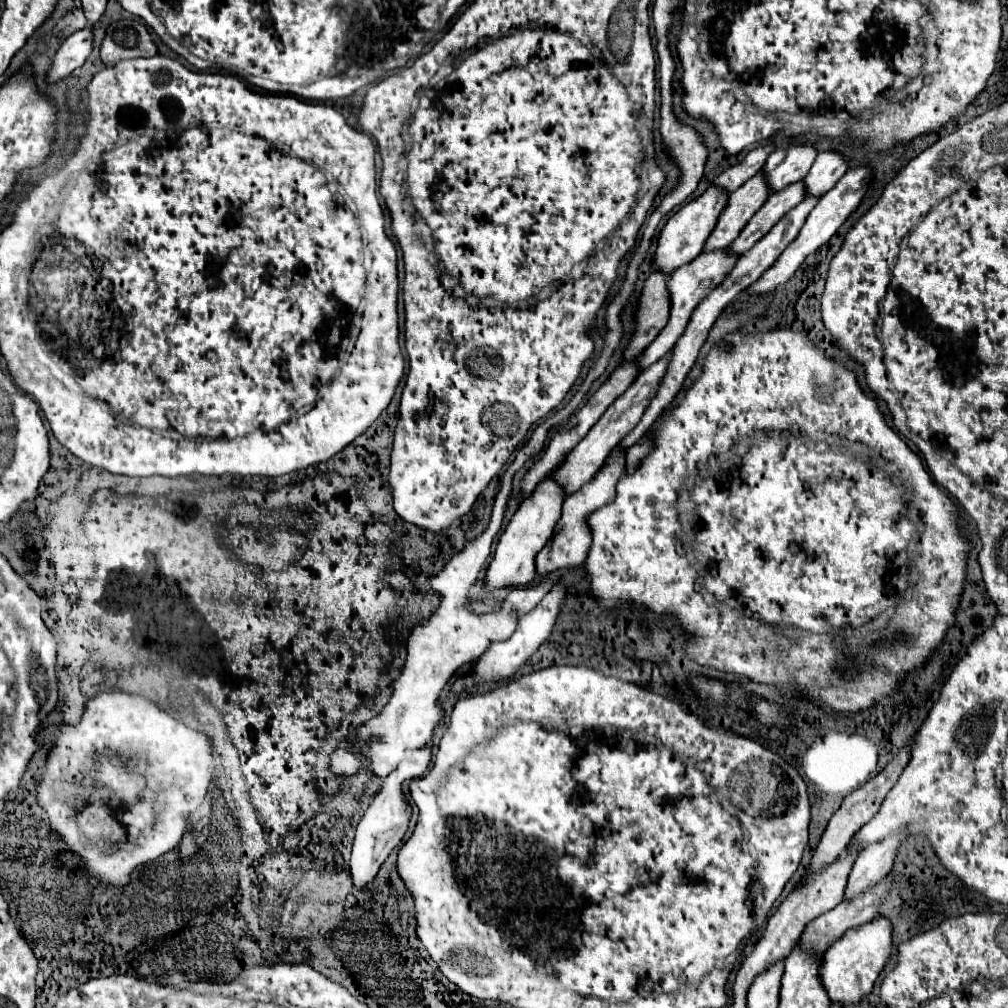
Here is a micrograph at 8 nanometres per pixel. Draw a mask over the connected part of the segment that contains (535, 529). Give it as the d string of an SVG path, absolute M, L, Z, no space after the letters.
M551 477L545 483L541 483L541 487L537 487L537 491L533 493L533 499L527 499L525 503L519 505L517 513L513 515L507 529L499 537L495 557L487 567L487 573L483 579L487 591L499 589L499 587L525 587L533 581L533 577L535 577L535 571L533 571L535 555L551 539L553 527L555 527L557 519L561 517L561 505L563 505L561 491L559 491L559 487L553 487Z

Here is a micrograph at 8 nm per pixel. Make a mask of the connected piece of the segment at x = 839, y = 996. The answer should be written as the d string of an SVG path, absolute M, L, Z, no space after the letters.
M879 915L861 927L849 929L841 939L837 939L837 943L833 943L827 949L821 967L821 983L833 1003L841 1003L841 1007L845 1007L849 1003L857 1003L865 999L871 993L875 979L889 963L891 945L893 945L891 933L893 933L891 921Z

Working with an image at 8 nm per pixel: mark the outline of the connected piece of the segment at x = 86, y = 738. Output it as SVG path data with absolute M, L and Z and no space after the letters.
M103 691L103 693L97 693L95 697L91 697L81 713L81 719L77 725L59 725L59 733L55 735L55 743L51 749L47 749L47 757L45 757L45 773L43 773L43 779L41 783L37 785L37 791L35 791L35 799L37 803L47 811L49 815L49 823L51 823L51 829L55 833L61 835L63 841L69 841L73 839L73 855L77 855L85 867L85 871L95 877L99 881L101 887L109 889L109 887L115 887L115 889L123 889L129 885L131 881L131 875L133 871L143 865L143 863L149 863L149 861L155 861L159 859L161 855L177 849L181 845L181 839L183 839L183 833L185 833L185 827L187 827L187 821L189 821L189 815L191 811L195 811L205 795L207 795L207 789L213 781L213 777L219 773L219 763L217 763L217 753L213 749L213 743L211 743L211 737L205 735L203 731L195 731L191 727L187 727L183 721L175 719L173 715L169 715L167 711L159 709L153 701L145 699L143 695L135 695L135 693L125 693L125 691Z

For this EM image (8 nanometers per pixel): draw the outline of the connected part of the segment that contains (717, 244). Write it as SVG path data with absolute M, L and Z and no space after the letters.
M757 173L753 179L745 181L741 189L737 189L733 195L729 195L725 209L721 211L715 229L711 231L709 239L705 241L705 247L701 253L715 251L721 247L729 247L733 239L741 233L741 229L747 225L747 221L757 213L757 209L767 201L765 199L765 179L761 179L761 173Z

